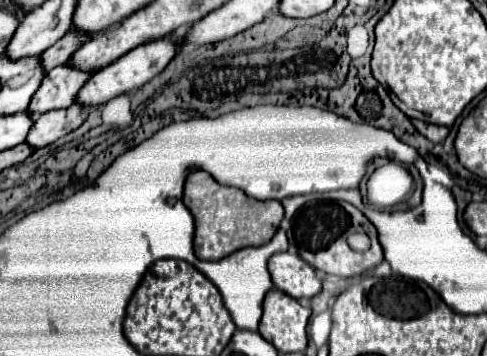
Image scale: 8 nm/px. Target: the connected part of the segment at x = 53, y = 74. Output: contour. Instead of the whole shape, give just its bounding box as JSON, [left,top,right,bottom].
[30,64,90,114]

